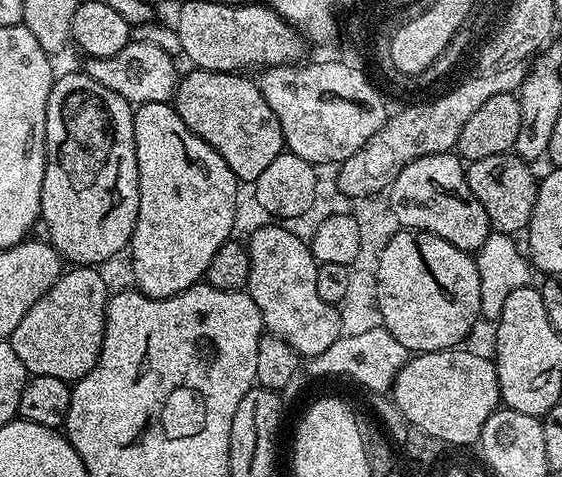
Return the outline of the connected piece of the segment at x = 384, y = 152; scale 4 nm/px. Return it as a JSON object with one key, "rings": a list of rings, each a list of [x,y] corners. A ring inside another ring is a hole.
{"rings":[[[525,62],[508,65],[494,70],[483,70],[475,79],[466,79],[459,87],[451,89],[447,95],[434,99],[431,103],[418,103],[415,107],[406,107],[387,118],[385,125],[352,157],[348,157],[338,166],[338,195],[347,195],[355,201],[366,201],[371,197],[383,194],[400,177],[400,169],[412,161],[432,153],[453,152],[458,146],[460,129],[468,122],[468,117],[488,101],[488,97],[496,97],[500,93],[514,93],[526,80],[528,70]]]}

